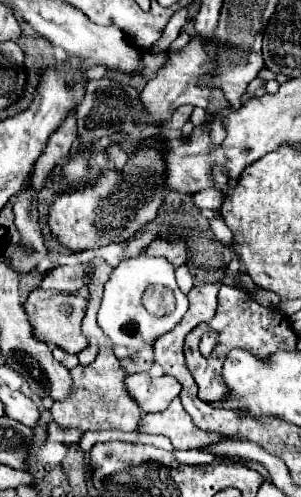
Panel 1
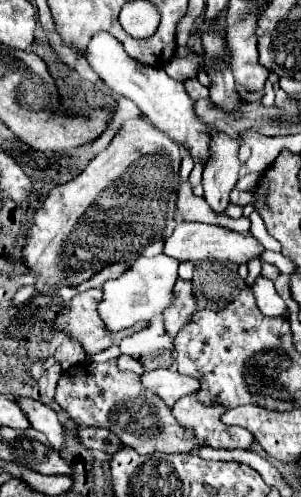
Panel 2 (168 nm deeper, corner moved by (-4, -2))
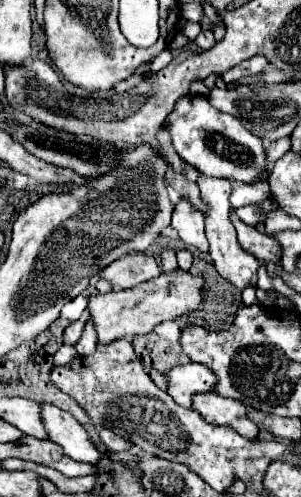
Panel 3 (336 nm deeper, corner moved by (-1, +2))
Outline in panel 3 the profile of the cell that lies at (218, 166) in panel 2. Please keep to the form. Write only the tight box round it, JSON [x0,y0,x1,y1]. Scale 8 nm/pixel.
[196,174,260,288]

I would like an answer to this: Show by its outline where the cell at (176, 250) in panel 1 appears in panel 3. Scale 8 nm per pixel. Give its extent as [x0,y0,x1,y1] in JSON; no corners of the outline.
[230,212,282,262]

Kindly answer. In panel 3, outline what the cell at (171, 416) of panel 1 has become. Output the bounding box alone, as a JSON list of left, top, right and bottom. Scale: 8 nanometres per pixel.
[192,392,258,440]

